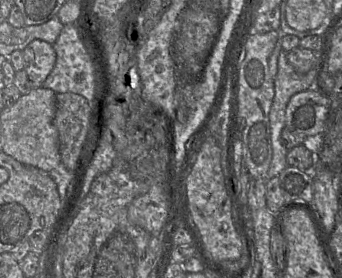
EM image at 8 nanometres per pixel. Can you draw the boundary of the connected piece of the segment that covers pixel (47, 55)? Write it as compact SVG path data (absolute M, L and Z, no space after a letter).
M34 39L22 50L22 53L24 70L31 86L42 87L56 61L53 45L41 39Z

